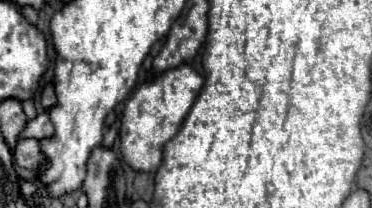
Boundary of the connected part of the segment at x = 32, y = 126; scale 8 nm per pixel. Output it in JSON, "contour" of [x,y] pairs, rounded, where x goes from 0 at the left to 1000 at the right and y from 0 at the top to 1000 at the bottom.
{"contour":[[[105,538],[89,577],[78,577],[56,635],[56,663],[132,663],[142,654],[142,596],[126,558],[126,538]]]}

